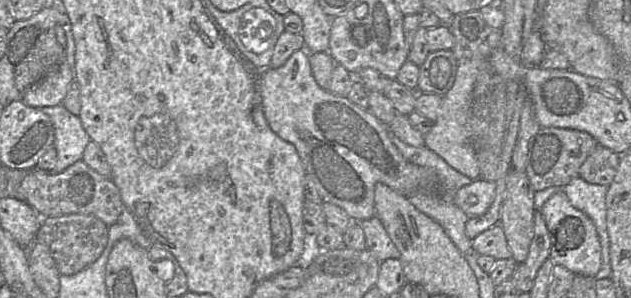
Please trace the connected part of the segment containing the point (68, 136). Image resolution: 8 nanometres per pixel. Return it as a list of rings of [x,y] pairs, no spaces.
[[[62,104],[40,108],[52,121],[55,131],[54,148],[57,151],[57,164],[49,172],[60,173],[82,159],[90,137],[82,126],[78,115],[69,112]]]

